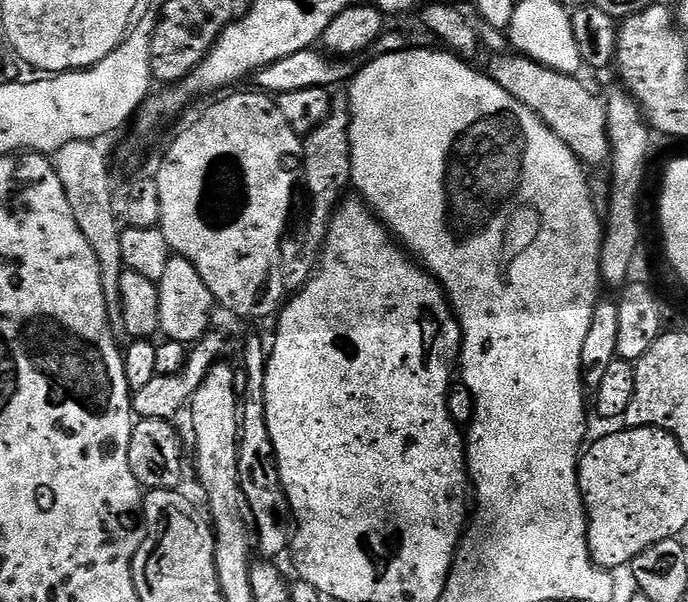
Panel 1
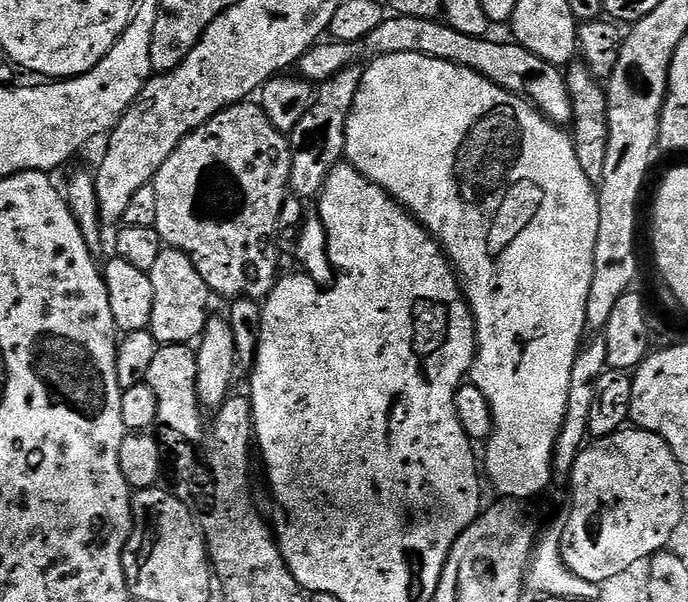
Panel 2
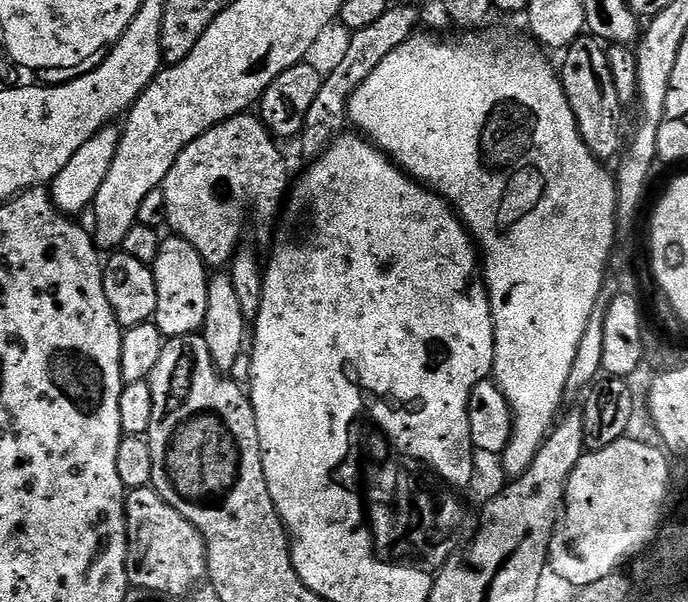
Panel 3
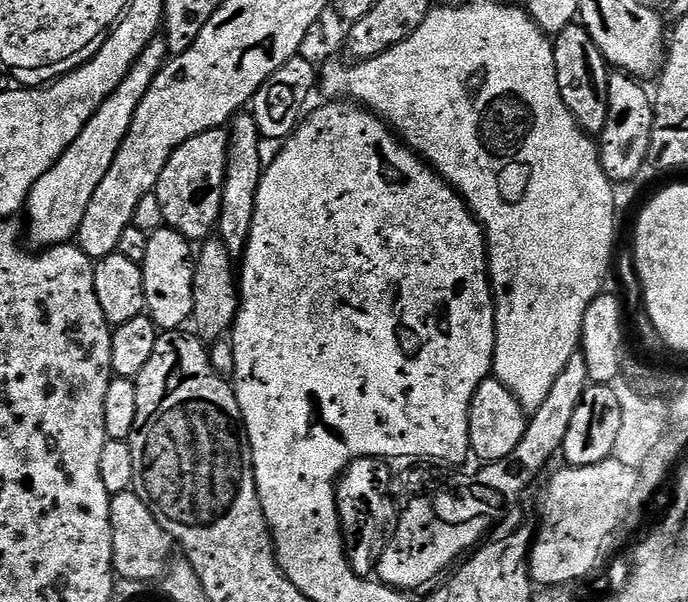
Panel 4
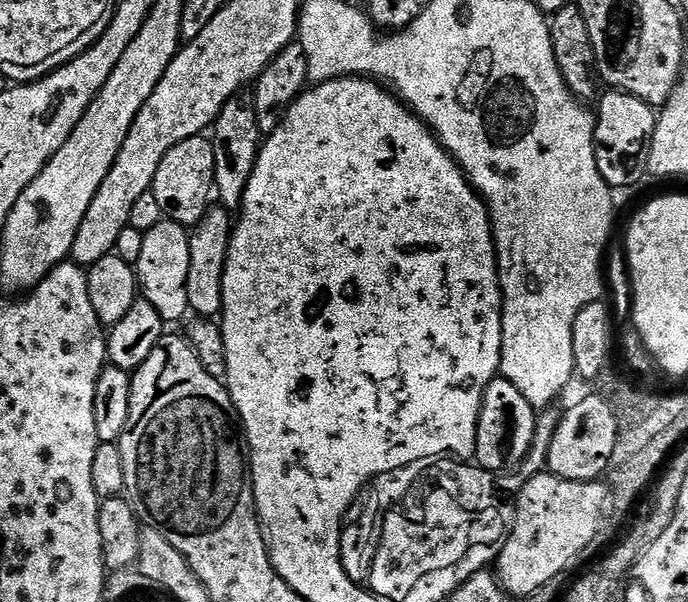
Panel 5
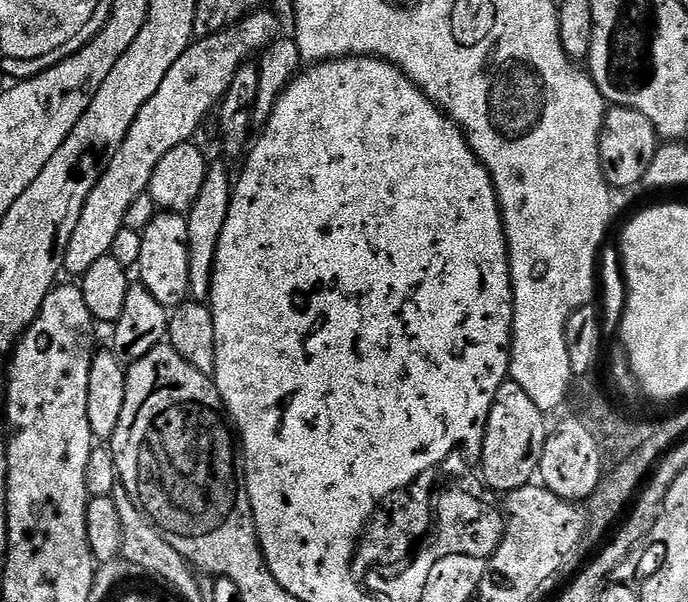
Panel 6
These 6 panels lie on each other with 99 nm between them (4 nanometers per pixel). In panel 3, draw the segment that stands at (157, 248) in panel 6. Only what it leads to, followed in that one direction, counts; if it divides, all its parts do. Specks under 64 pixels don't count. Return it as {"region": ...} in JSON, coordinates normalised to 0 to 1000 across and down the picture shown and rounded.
{"region":[[[260,395],[240,397],[231,419],[227,420],[227,430],[221,434],[218,444],[221,449],[221,483],[227,497],[224,513],[224,545],[234,560],[249,561],[253,558],[278,560],[276,555],[289,553],[292,540],[297,538],[297,522],[302,513],[302,467],[297,458],[299,440],[295,432],[286,425],[285,417],[273,407],[269,399]]]}

